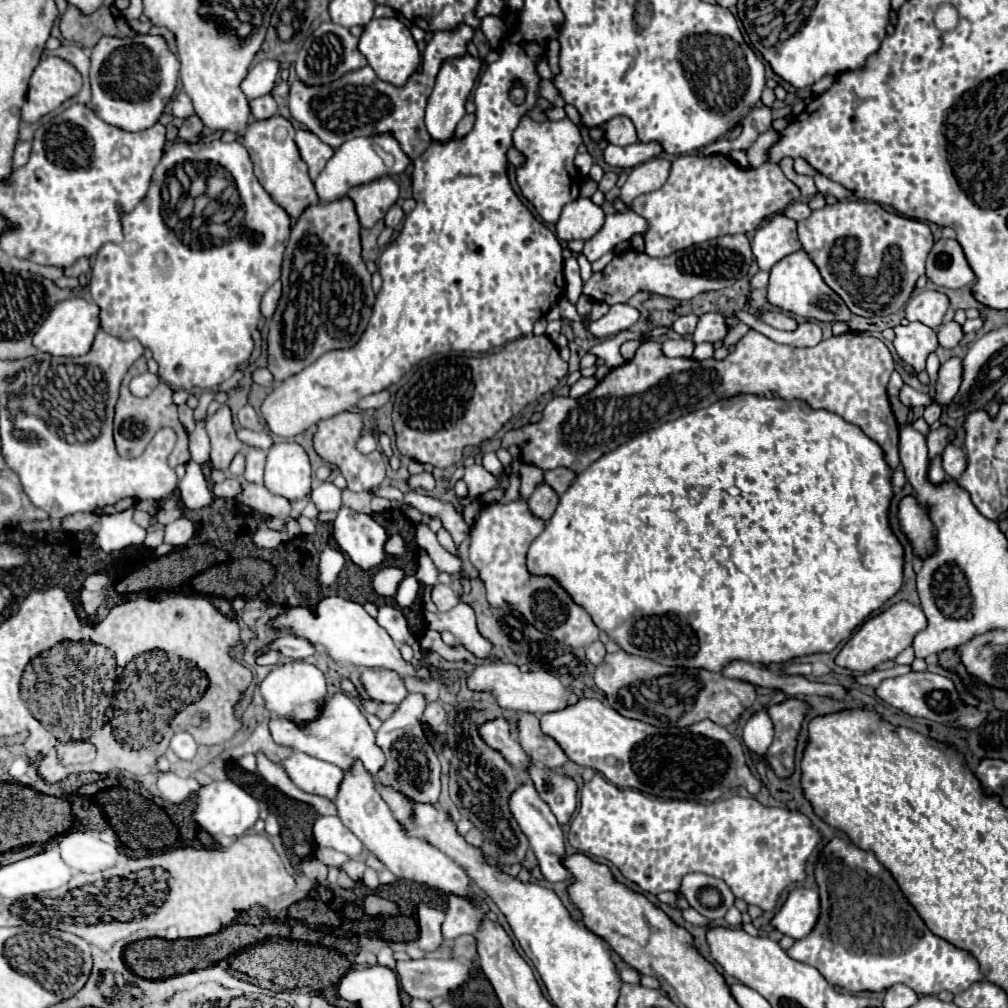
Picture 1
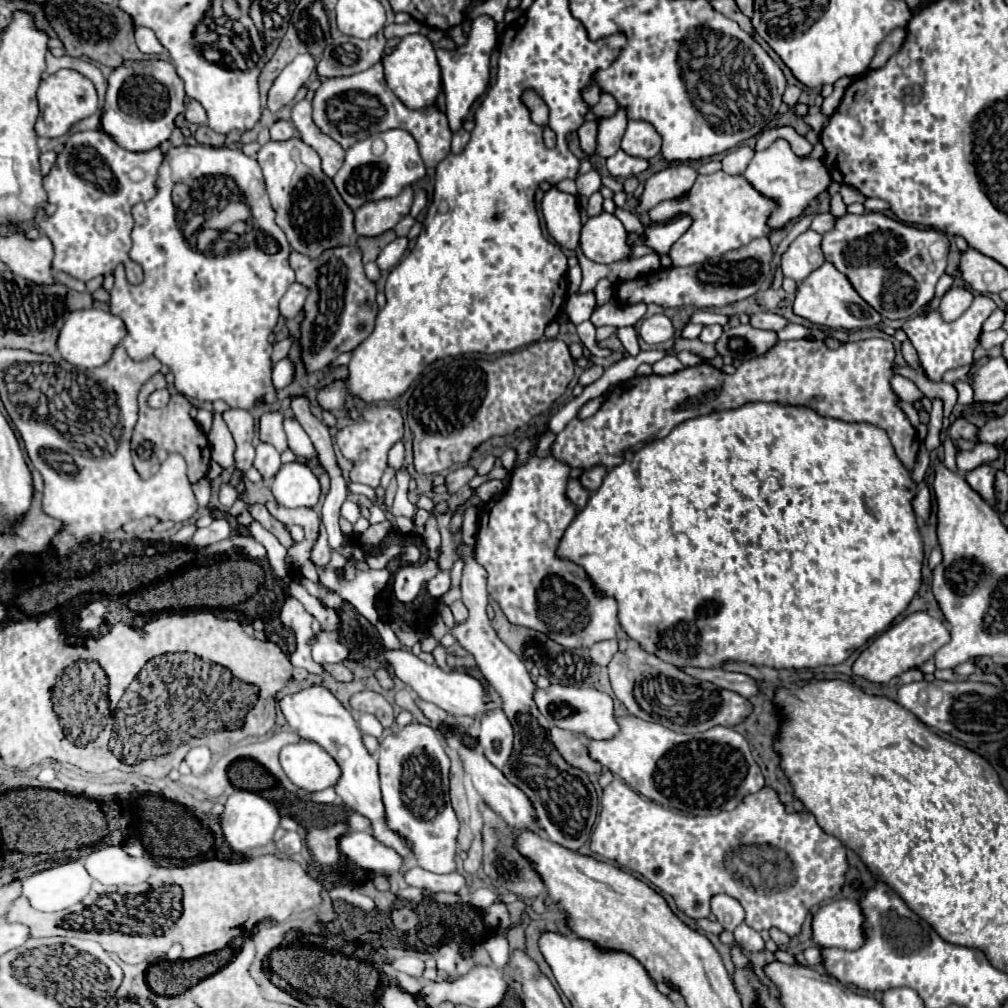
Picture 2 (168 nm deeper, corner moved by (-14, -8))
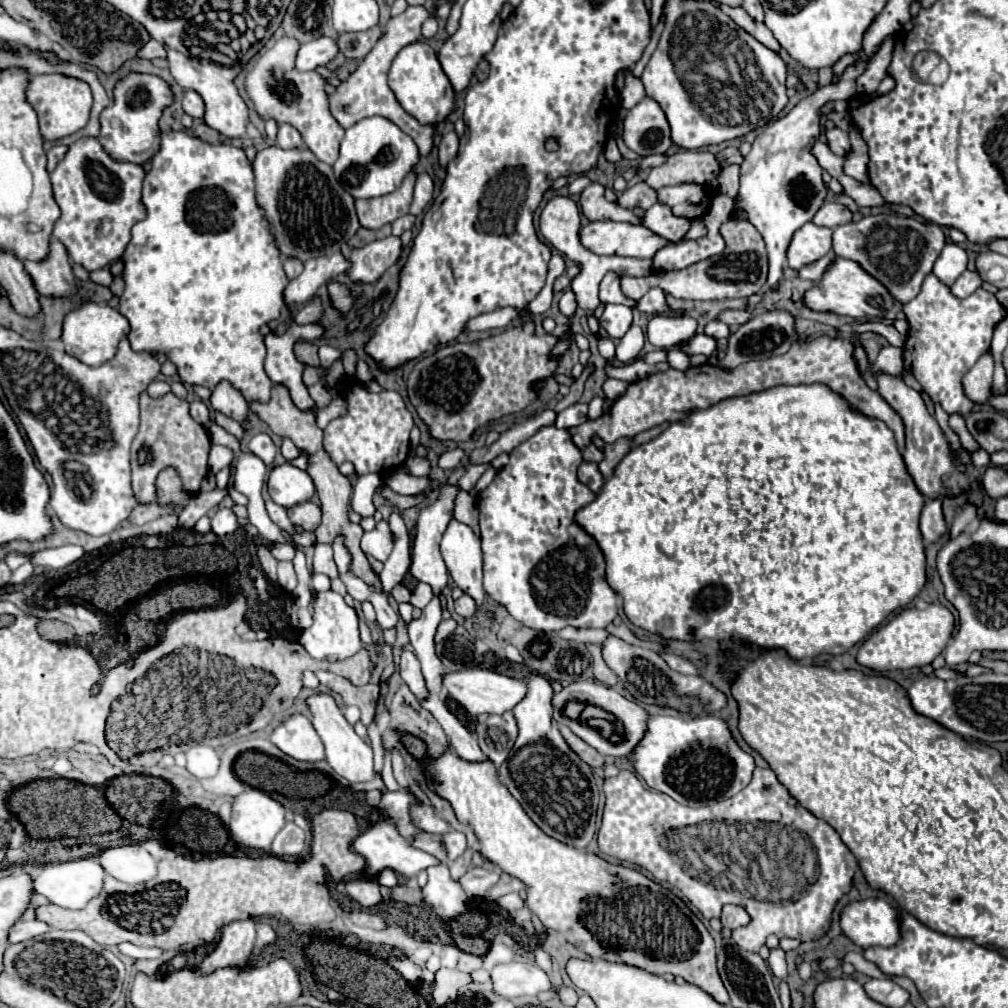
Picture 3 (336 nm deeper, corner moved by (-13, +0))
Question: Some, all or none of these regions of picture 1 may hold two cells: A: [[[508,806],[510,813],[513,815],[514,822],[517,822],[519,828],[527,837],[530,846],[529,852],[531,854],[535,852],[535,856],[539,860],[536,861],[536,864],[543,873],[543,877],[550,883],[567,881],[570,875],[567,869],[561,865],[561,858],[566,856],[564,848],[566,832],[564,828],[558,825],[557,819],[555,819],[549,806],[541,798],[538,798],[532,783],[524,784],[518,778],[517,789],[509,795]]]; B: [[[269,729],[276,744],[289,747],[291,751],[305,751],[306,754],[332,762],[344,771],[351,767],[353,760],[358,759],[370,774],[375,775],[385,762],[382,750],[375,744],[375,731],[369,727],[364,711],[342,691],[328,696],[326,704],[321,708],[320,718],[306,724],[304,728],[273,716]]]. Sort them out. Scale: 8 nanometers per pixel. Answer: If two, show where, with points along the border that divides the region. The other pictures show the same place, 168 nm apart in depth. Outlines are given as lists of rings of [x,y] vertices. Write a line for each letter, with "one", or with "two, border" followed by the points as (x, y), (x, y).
A: one
B: one

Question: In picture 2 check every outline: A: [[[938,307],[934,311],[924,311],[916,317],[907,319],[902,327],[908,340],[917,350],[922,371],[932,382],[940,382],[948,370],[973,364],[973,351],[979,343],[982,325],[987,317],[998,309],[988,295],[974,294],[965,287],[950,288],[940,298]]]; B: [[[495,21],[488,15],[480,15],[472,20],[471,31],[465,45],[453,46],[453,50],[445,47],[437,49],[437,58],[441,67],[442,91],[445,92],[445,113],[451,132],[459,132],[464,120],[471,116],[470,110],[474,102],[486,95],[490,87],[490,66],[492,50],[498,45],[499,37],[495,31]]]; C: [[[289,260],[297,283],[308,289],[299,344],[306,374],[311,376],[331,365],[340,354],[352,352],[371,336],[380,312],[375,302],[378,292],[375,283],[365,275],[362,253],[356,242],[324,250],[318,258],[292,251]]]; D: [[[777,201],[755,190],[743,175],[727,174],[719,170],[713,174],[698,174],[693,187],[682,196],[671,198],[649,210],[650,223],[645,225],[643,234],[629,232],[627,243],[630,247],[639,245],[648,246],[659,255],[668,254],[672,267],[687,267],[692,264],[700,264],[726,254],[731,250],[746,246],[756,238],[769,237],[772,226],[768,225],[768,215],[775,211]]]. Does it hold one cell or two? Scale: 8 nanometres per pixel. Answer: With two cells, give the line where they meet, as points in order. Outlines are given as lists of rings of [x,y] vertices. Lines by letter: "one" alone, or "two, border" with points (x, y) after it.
A: two, border (975, 294), (971, 303), (952, 321), (942, 319), (937, 311), (938, 309)
B: one
C: one
D: two, border (650, 223), (674, 216), (686, 215), (690, 219), (686, 230), (668, 253)

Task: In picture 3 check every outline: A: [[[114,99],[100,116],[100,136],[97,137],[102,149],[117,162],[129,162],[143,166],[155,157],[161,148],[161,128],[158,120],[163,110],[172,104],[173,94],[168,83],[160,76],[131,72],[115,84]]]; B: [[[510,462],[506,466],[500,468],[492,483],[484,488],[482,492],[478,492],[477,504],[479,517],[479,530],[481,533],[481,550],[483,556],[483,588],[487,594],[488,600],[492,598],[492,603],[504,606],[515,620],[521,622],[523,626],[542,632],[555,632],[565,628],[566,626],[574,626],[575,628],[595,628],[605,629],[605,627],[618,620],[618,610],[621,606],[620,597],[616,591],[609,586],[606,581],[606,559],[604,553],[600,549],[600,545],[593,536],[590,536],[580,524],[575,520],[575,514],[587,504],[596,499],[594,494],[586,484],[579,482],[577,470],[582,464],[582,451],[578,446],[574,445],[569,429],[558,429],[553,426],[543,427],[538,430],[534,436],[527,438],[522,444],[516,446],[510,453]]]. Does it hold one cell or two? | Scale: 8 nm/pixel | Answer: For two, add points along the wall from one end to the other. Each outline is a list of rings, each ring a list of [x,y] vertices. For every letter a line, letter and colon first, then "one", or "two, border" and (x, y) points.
A: one
B: one

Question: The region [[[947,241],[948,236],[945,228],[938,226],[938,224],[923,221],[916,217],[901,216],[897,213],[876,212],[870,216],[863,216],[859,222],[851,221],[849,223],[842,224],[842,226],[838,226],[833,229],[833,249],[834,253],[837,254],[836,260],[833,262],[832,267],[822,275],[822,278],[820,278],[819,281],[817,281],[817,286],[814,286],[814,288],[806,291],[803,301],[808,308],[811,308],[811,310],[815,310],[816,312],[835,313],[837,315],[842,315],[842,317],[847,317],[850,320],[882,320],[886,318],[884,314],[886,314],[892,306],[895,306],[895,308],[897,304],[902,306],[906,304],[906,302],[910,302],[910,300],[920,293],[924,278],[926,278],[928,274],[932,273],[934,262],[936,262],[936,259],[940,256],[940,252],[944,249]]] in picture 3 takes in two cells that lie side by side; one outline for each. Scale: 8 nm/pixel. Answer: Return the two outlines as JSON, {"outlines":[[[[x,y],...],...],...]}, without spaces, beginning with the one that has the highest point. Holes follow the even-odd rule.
{"outlines":[[[[876,212],[870,216],[863,216],[859,222],[851,221],[833,229],[833,249],[837,257],[858,262],[867,274],[871,274],[886,286],[900,306],[910,302],[920,293],[924,278],[932,273],[934,262],[940,256],[947,241],[945,228],[938,224],[890,212]]],[[[836,257],[832,267],[817,281],[817,286],[806,291],[803,301],[811,310],[835,313],[850,320],[882,320],[892,306],[897,306],[897,300],[882,282],[867,274],[858,262],[839,257]]]]}

